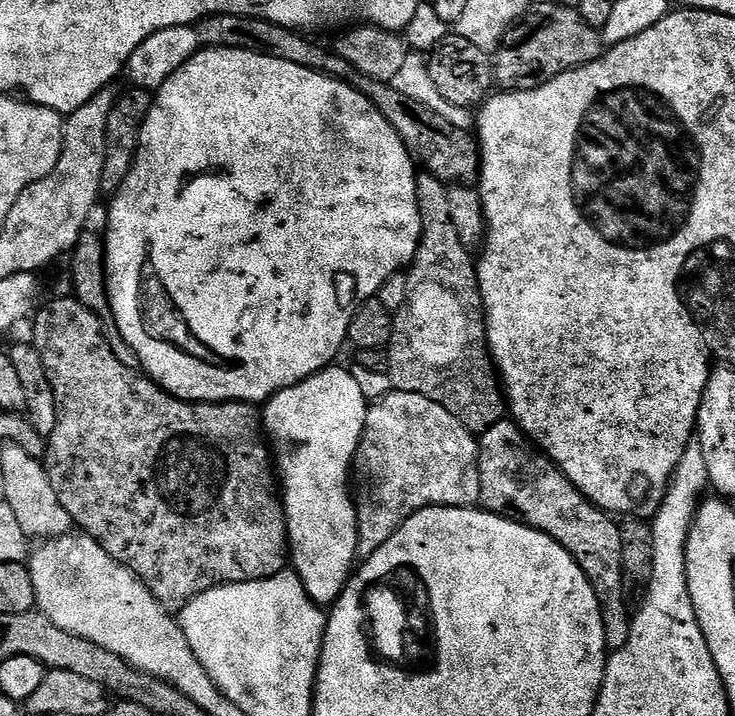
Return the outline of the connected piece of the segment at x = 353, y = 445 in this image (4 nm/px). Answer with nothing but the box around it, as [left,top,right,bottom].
[262,366,369,606]

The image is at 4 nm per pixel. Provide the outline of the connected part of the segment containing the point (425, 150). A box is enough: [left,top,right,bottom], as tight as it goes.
[196,14,480,186]

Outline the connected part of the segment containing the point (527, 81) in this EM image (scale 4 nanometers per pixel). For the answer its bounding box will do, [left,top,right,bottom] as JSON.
[494,2,601,92]

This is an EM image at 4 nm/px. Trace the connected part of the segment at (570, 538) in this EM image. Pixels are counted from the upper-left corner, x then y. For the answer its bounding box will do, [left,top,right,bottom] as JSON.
[479,419,632,653]

